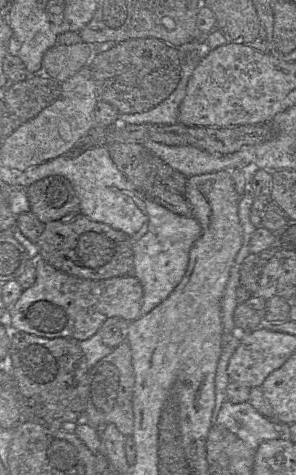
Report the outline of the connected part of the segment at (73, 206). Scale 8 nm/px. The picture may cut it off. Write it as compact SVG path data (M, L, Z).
M53 175L26 188L30 211L44 224L81 213L79 197L64 176Z

